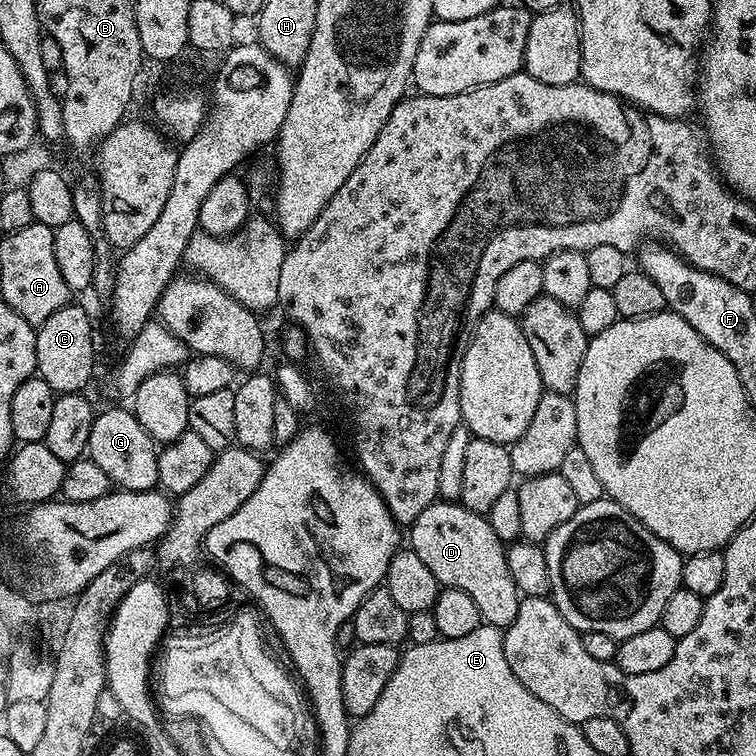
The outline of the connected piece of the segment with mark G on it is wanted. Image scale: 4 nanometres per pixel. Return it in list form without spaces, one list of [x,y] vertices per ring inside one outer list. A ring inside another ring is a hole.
[[[127,407],[108,408],[97,411],[96,421],[90,430],[87,459],[98,462],[106,478],[117,489],[126,492],[150,492],[159,485],[158,458],[160,453],[156,441],[142,430],[142,422]]]

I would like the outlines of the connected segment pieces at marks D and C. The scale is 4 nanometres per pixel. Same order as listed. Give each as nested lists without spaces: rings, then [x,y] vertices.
[[[437,502],[426,506],[422,514],[410,525],[412,532],[411,551],[426,562],[426,567],[430,569],[430,574],[443,587],[457,588],[465,594],[470,594],[470,599],[478,605],[478,614],[483,623],[494,626],[501,630],[510,626],[514,622],[514,617],[518,615],[522,594],[514,586],[514,578],[510,578],[510,566],[506,566],[506,544],[494,534],[490,526],[487,515],[479,512],[471,512],[459,502]]]
[[[69,302],[62,310],[46,318],[36,328],[36,370],[40,379],[57,394],[85,391],[96,368],[96,340],[92,337],[92,320],[84,308]]]

